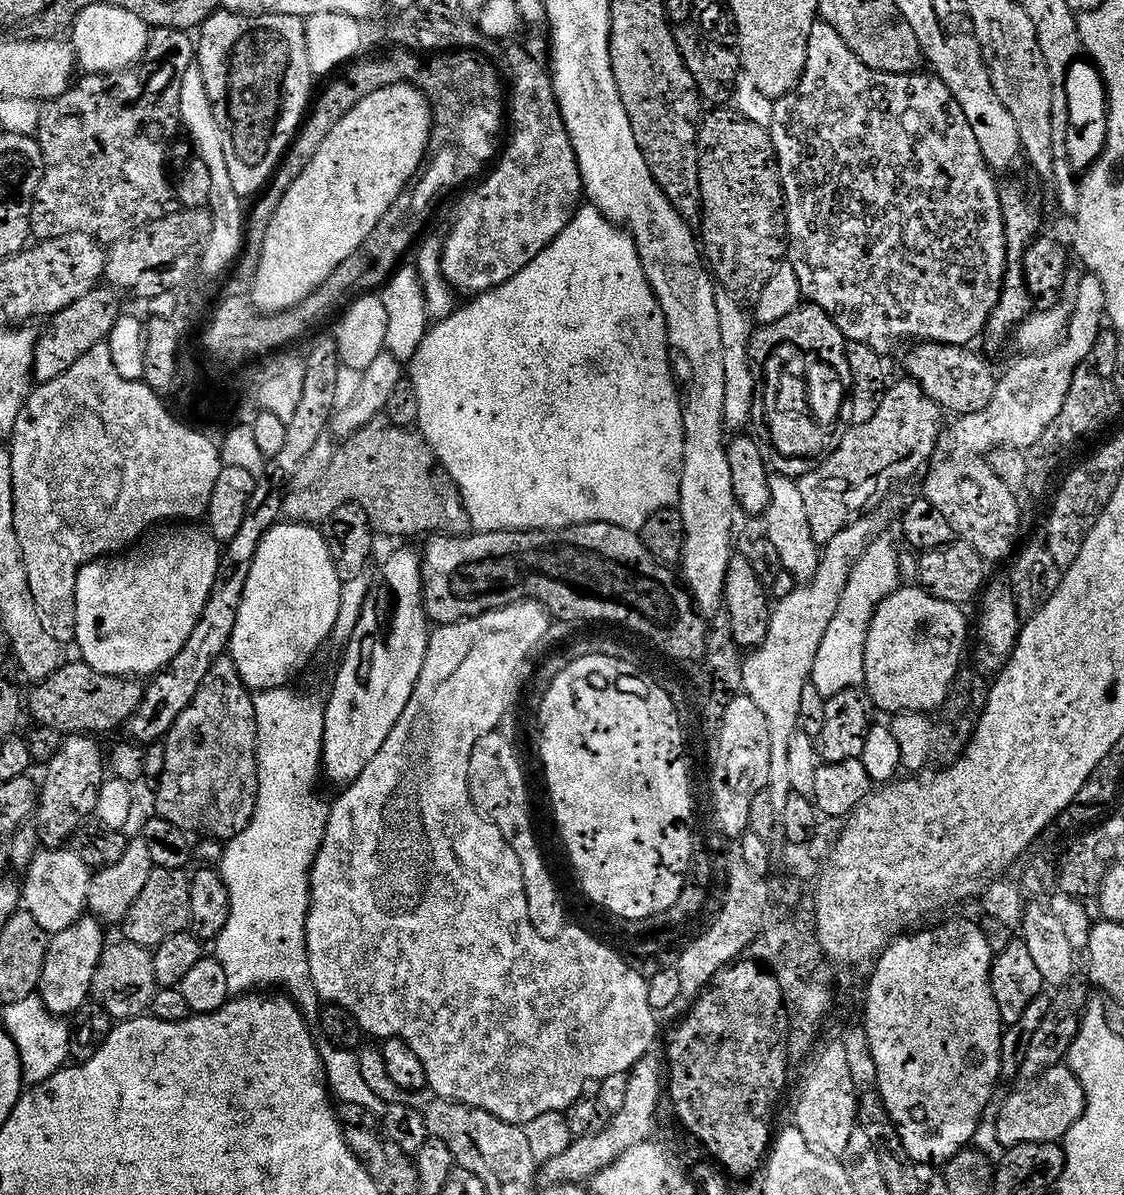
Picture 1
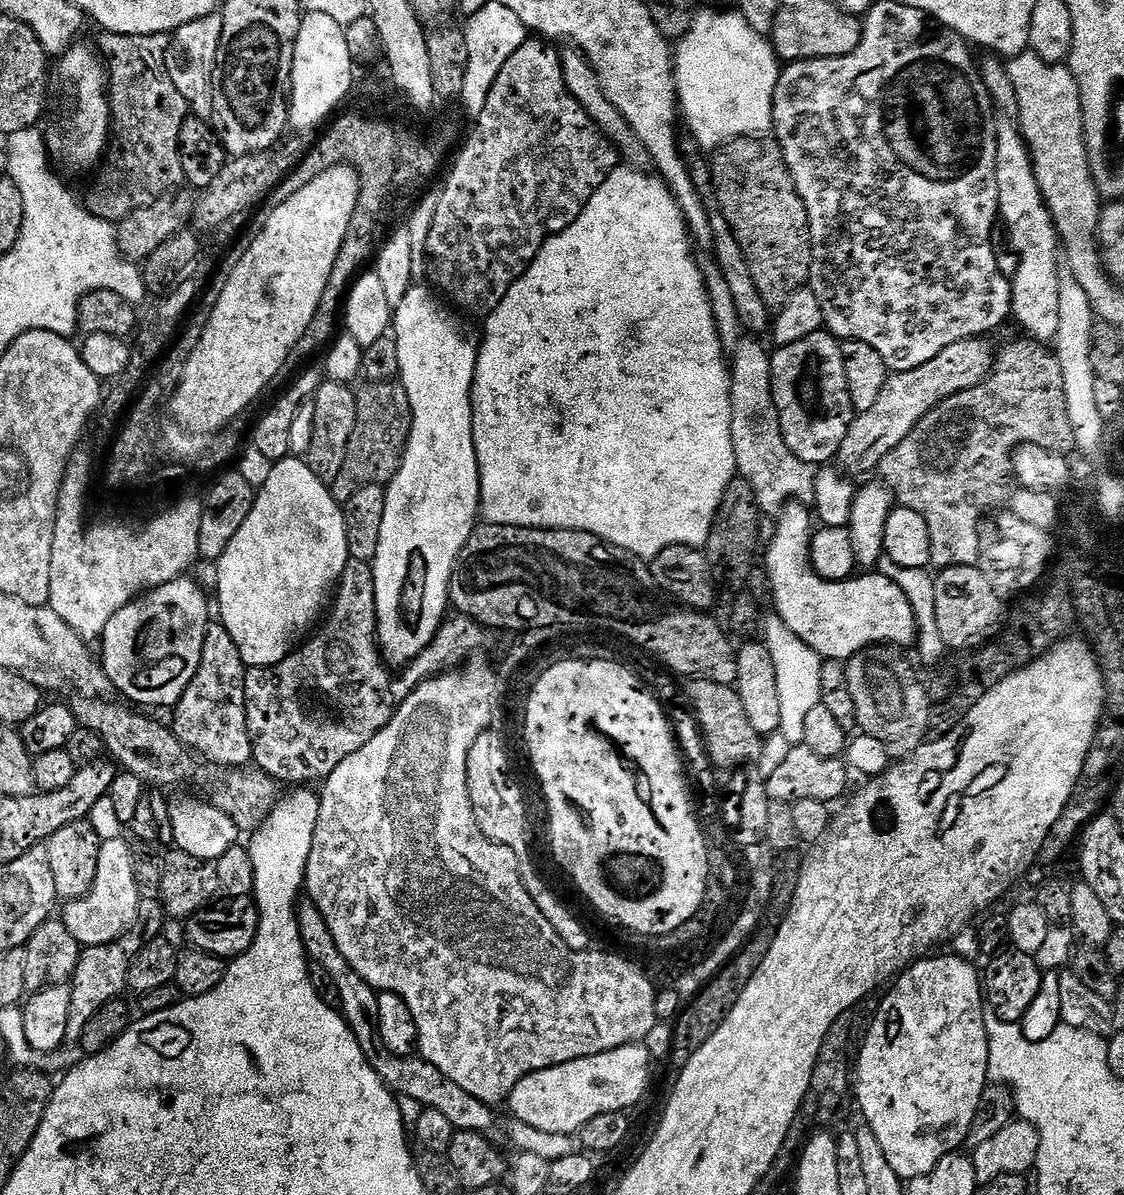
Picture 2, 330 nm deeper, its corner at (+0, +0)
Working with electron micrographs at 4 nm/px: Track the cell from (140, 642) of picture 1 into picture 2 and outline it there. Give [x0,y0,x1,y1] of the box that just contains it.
[102,579,210,709]

